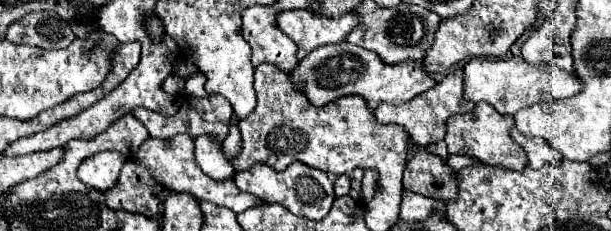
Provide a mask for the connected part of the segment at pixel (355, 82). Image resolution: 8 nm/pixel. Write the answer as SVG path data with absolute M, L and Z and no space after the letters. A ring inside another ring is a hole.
M348 41L318 47L296 65L290 77L294 81L294 87L304 91L308 101L316 107L324 107L326 103L346 95L360 95L362 99L366 99L370 109L376 109L384 101L402 105L436 85L436 81L422 69L422 61L402 61L396 65L386 65L380 63L380 57L374 51L356 47Z

